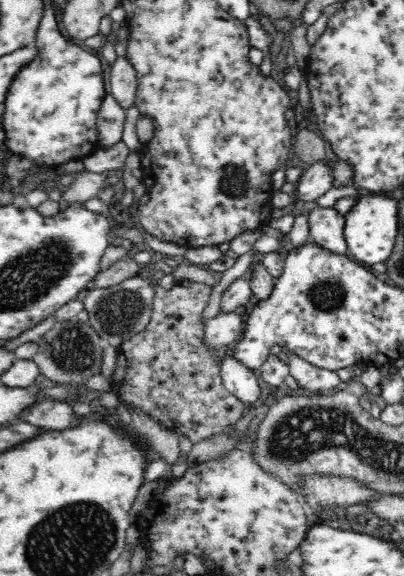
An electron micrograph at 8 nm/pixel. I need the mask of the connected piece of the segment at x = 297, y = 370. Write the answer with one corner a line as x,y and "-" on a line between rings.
287,352
290,360
290,375
296,380
296,393
314,395
326,394
341,383
336,371
318,368
308,364
291,352

